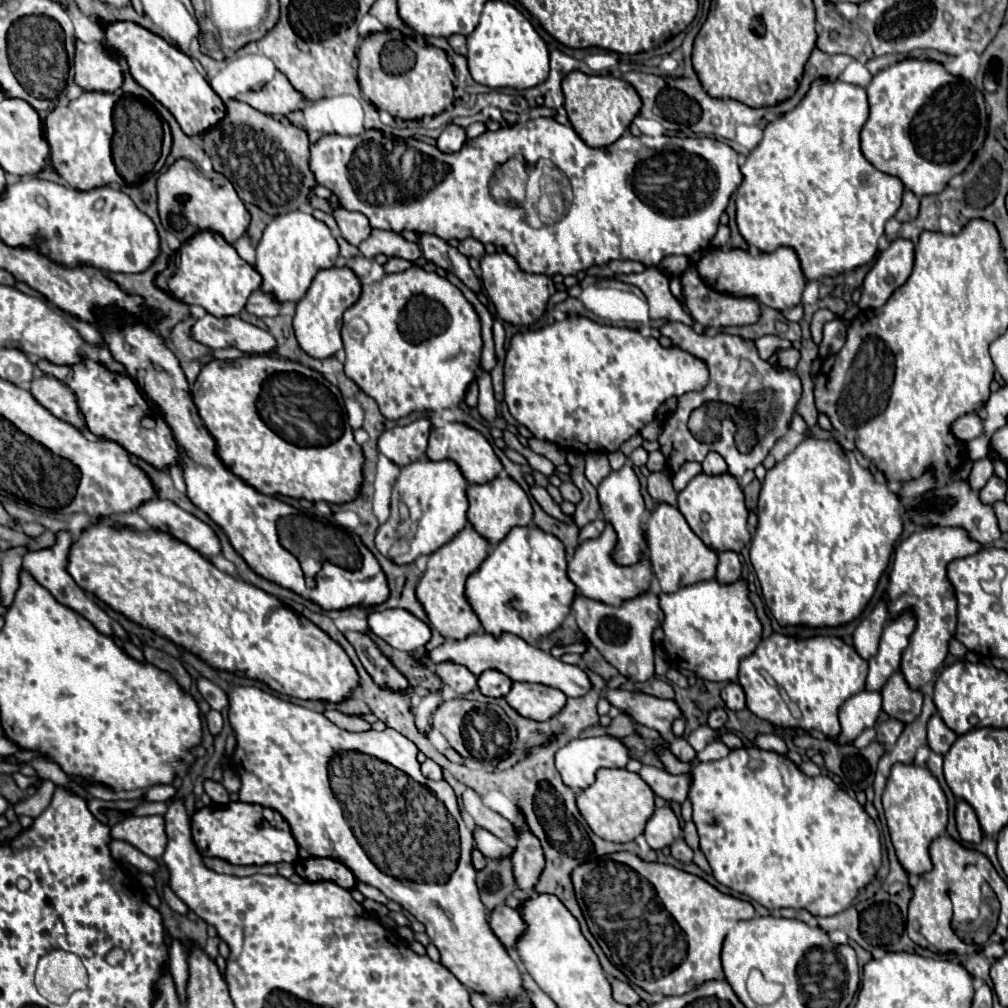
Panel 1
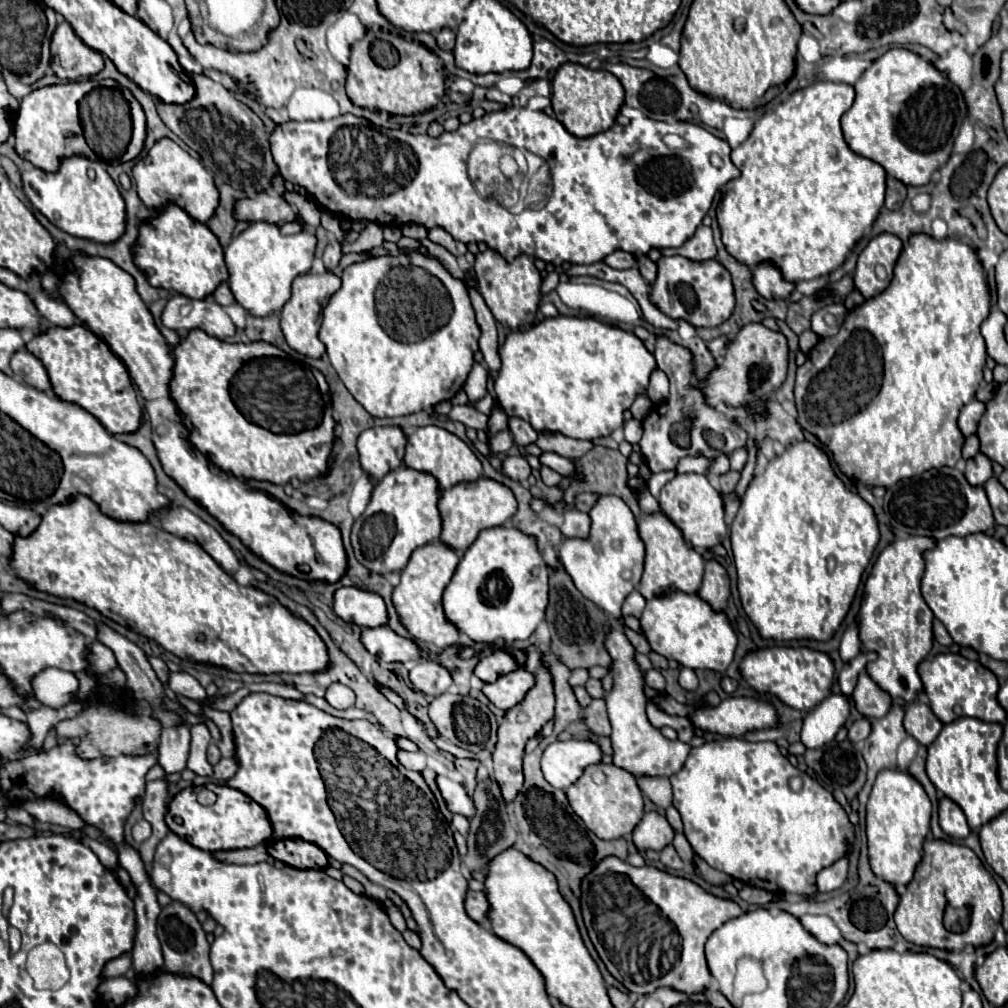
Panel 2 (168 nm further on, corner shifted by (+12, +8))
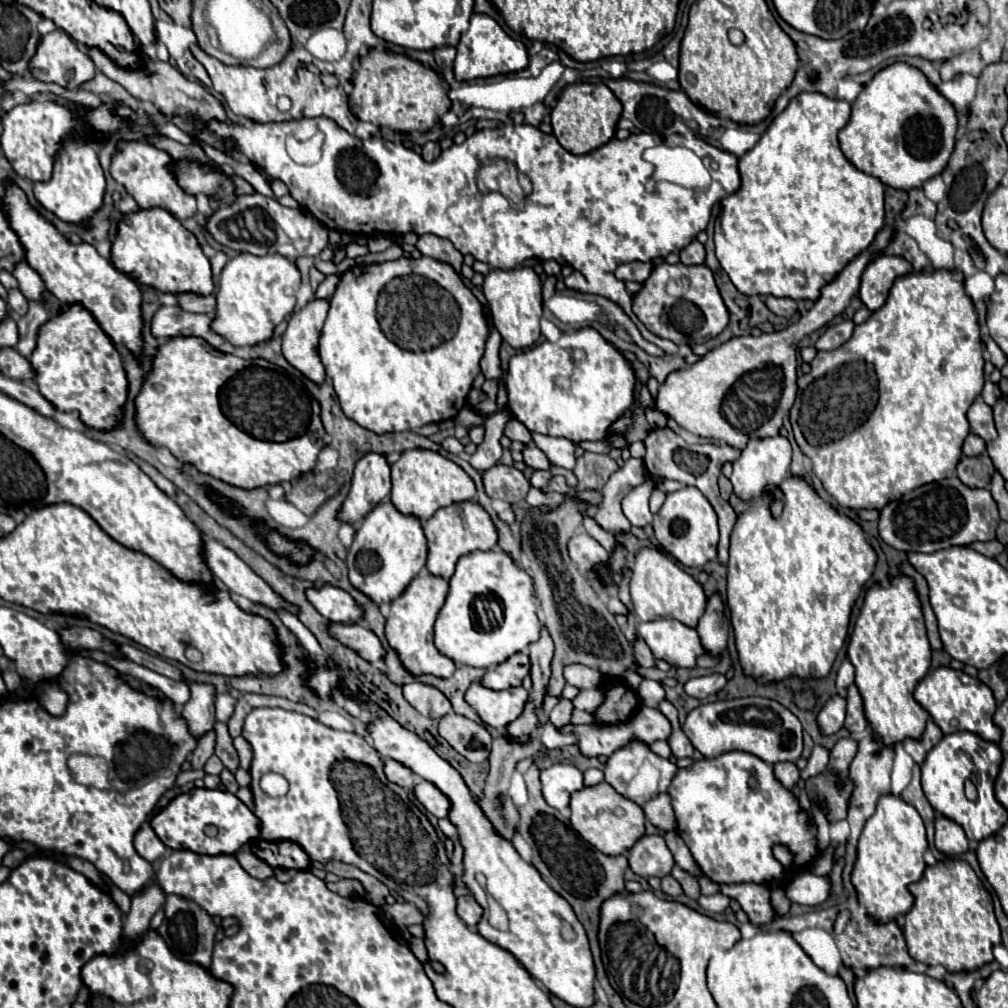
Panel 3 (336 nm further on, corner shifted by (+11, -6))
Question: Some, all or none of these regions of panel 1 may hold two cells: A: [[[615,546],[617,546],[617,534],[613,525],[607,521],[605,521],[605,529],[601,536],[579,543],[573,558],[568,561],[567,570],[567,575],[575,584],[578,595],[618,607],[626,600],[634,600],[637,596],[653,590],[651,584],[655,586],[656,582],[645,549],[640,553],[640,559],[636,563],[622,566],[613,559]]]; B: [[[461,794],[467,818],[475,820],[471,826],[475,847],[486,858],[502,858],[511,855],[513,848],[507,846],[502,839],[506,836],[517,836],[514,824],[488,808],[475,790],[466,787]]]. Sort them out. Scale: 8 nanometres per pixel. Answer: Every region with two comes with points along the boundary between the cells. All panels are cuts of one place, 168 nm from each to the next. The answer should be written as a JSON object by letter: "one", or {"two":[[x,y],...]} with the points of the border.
{"A":"one","B":{"two":[[473,826],[482,827],[501,839]]}}

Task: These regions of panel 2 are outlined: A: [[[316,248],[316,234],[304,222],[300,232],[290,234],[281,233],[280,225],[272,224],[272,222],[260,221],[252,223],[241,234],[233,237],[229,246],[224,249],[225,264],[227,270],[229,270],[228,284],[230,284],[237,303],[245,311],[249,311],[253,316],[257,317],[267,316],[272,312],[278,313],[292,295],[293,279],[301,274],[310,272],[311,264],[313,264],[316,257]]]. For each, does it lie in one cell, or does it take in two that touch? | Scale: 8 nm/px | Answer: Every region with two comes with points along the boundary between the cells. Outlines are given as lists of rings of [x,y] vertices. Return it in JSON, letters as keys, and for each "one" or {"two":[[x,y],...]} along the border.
{"A":"one"}

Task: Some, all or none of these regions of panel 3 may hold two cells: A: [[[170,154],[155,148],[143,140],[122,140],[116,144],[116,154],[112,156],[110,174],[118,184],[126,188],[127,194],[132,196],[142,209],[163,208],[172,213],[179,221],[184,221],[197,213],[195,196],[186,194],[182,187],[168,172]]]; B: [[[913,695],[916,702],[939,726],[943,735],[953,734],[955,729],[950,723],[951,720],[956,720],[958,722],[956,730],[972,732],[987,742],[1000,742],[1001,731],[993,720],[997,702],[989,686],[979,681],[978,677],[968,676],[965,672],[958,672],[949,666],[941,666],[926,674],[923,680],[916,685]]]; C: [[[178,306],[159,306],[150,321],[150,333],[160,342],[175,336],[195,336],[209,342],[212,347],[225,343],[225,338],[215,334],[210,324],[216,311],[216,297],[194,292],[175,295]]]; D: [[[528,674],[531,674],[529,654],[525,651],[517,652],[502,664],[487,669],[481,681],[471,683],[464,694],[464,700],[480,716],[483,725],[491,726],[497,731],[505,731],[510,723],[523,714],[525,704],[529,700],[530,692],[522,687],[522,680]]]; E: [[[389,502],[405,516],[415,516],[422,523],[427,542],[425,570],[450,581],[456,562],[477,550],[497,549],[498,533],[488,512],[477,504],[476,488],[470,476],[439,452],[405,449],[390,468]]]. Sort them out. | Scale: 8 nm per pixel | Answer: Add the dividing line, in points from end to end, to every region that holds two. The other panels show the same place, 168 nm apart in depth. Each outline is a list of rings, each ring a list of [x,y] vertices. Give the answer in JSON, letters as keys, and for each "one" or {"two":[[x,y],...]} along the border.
{"A":"one","B":"one","C":{"two":[[178,305],[185,311],[207,313],[212,316]]},"D":{"two":[[480,682],[492,689],[521,686]]},"E":{"two":[[475,500],[460,501],[444,506],[422,523]]}}

